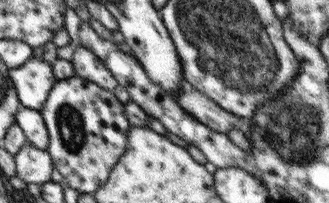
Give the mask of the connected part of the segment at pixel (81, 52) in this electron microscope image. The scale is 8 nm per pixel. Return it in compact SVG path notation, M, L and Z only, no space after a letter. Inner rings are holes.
M78 46L74 50L71 64L77 77L94 82L94 84L97 84L100 88L104 88L104 90L113 91L118 85L117 80L99 59L88 48Z

